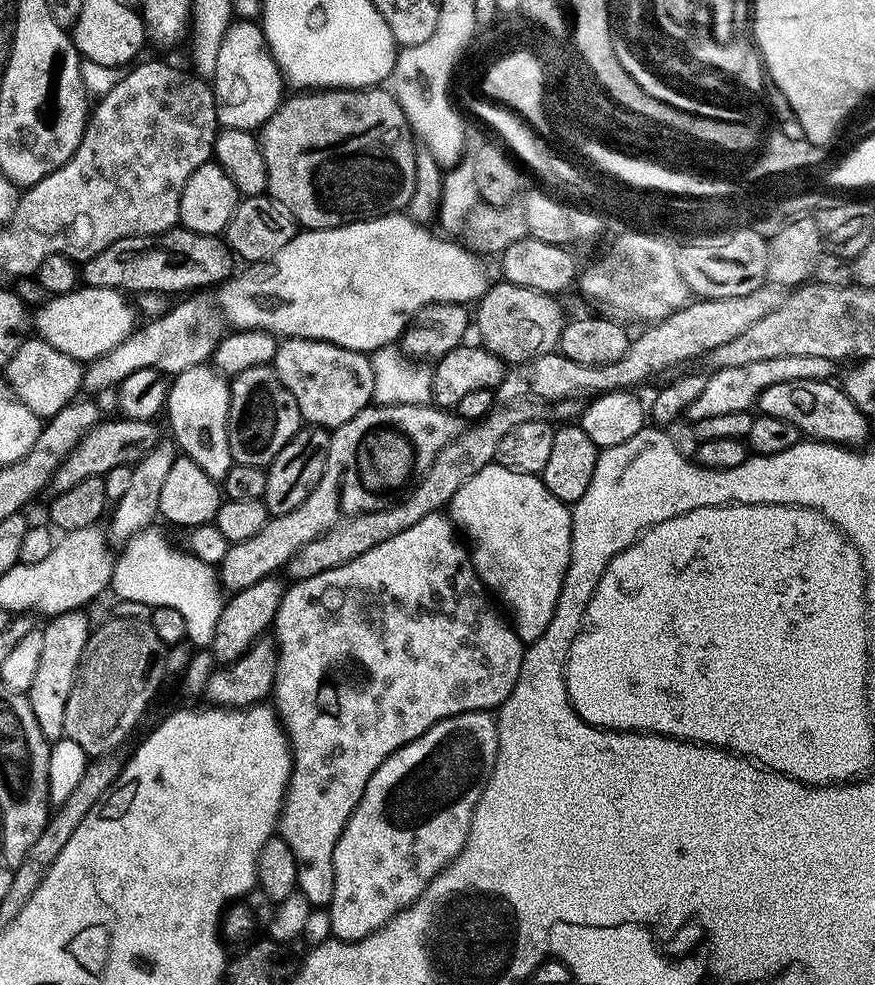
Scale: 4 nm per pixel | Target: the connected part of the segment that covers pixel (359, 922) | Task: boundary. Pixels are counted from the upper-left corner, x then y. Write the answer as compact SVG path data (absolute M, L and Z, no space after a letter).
M467 712L466 714L454 714L426 730L418 738L414 738L406 746L402 746L366 782L366 790L362 790L362 798L358 806L350 814L338 842L334 846L334 898L328 905L326 911L330 918L332 936L337 940L361 940L376 932L383 924L388 924L390 918L394 918L403 910L408 908L418 897L430 886L430 882L435 878L462 850L466 842L470 822L474 814L476 803L480 800L480 795L484 793L484 785L488 782L488 777L492 775L492 767L496 765L496 755L500 749L500 729L498 720L492 712Z

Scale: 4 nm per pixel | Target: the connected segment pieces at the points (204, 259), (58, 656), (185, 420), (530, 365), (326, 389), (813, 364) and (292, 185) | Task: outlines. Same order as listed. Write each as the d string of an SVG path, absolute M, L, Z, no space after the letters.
M177 226L156 236L131 236L106 246L106 250L83 261L82 280L90 288L118 288L125 294L188 294L224 284L237 271L236 264L237 257L220 236L198 234Z
M83 611L67 612L61 616L53 616L42 628L42 659L38 661L38 671L34 674L34 682L26 693L30 706L34 710L34 718L38 718L38 730L50 742L64 736L64 719L66 718L66 702L70 698L70 690L74 686L76 671L82 658L82 650L90 638L90 623Z
M211 365L188 367L177 373L170 382L166 417L174 434L173 441L179 451L194 462L216 483L221 483L232 469L228 434L231 385L221 372Z
M771 282L760 286L750 294L728 299L696 300L675 311L661 321L649 325L638 338L631 341L622 358L608 365L580 365L557 350L547 352L533 360L509 367L504 373L494 396L500 404L512 404L515 400L555 402L579 397L579 392L605 394L628 390L636 384L680 363L698 356L703 357L715 346L722 346L755 322L778 310L788 295L787 289Z
M288 338L277 343L274 367L282 386L294 394L301 417L317 428L334 430L373 403L375 374L371 359L363 352L322 340Z
M793 354L791 358L765 358L763 362L750 362L747 366L730 366L715 369L705 379L702 394L690 402L686 413L689 421L715 418L718 414L747 412L759 401L762 390L778 386L778 382L798 382L799 380L832 380L833 361L814 358L810 354Z
M387 87L375 88L326 88L323 90L304 90L299 94L289 95L276 109L273 116L262 125L259 133L262 158L266 158L268 178L267 195L277 200L296 219L297 225L305 229L324 229L342 227L356 220L372 220L376 216L386 216L392 213L403 213L410 203L415 188L415 146L417 141L411 125L408 124L402 106L396 101L395 95Z

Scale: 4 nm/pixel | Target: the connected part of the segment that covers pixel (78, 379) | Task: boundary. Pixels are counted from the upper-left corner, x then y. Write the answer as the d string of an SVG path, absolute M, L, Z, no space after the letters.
M38 336L24 341L14 358L5 365L5 377L13 395L42 420L52 416L67 407L83 385L83 365L46 343Z

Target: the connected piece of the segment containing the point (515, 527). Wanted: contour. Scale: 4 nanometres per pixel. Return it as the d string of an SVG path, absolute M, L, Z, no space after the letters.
M493 462L478 470L474 478L456 491L450 505L450 519L463 535L464 532L468 535L472 565L476 567L485 589L512 611L510 623L519 640L529 645L542 638L542 630L546 630L552 621L558 594L562 594L562 582L570 562L572 513L569 505L554 498L540 476L514 474L514 470L506 470Z

